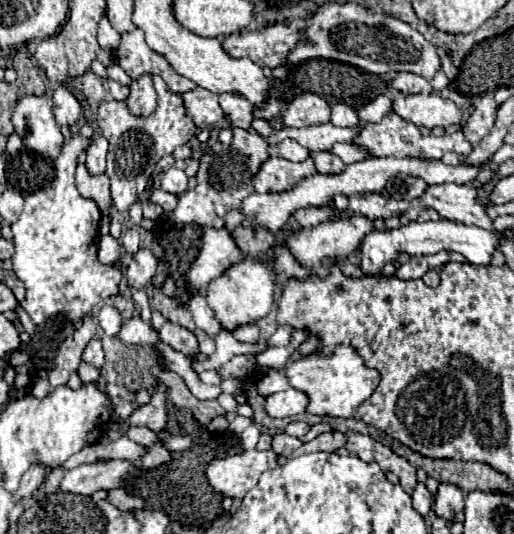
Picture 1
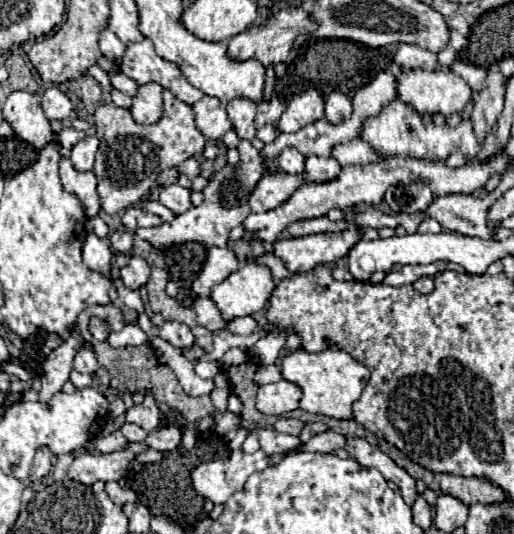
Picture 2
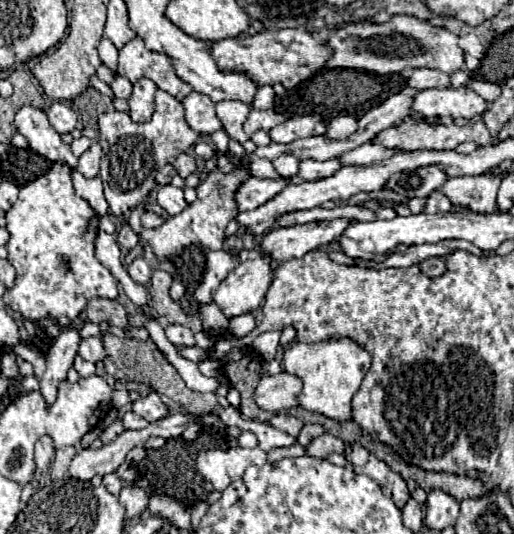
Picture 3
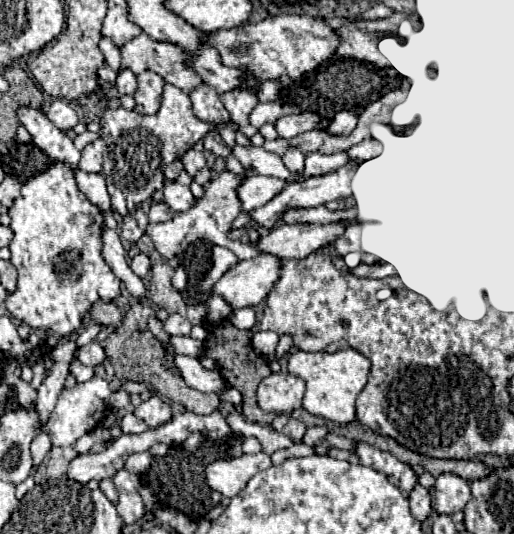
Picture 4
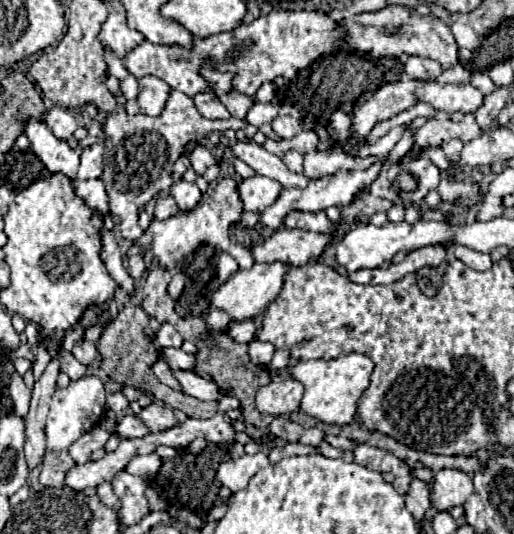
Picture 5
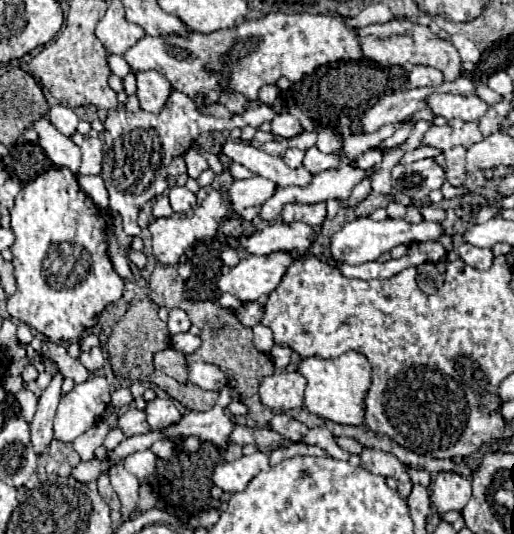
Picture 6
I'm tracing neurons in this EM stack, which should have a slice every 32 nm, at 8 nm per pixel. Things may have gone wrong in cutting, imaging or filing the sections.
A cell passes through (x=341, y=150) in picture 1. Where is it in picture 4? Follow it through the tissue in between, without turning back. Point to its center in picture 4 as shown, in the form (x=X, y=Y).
(x=369, y=150)

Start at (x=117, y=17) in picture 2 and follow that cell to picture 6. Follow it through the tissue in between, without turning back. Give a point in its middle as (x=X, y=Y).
(x=118, y=35)

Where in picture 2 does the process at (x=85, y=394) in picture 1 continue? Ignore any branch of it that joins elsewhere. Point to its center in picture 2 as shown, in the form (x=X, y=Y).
(x=73, y=419)

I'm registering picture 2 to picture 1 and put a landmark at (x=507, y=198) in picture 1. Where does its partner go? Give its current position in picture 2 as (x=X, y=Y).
(x=512, y=210)

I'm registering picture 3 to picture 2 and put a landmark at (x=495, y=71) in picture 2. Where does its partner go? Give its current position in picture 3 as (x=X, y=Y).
(x=507, y=86)

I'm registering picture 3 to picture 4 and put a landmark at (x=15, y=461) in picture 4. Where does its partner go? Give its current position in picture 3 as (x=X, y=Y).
(x=20, y=461)

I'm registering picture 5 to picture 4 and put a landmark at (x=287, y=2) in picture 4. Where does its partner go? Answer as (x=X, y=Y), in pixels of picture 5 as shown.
(x=281, y=0)

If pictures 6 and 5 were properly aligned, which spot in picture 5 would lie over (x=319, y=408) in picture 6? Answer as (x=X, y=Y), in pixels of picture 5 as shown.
(x=316, y=410)

